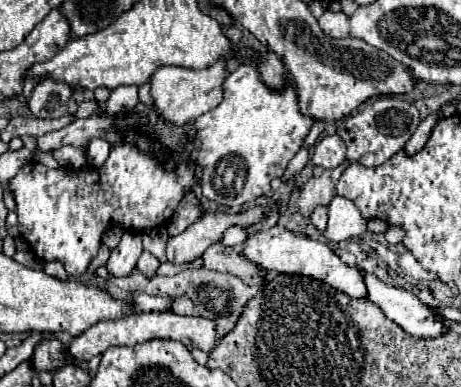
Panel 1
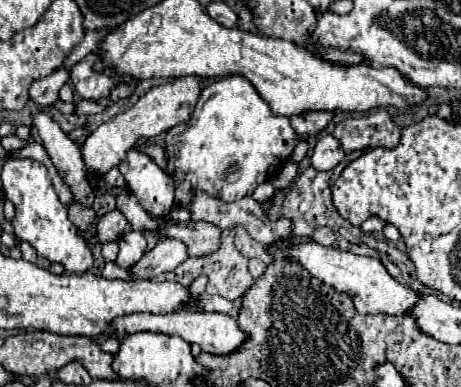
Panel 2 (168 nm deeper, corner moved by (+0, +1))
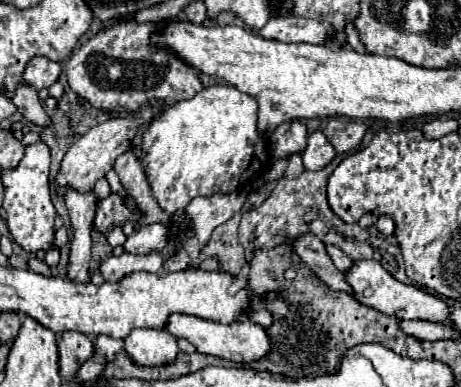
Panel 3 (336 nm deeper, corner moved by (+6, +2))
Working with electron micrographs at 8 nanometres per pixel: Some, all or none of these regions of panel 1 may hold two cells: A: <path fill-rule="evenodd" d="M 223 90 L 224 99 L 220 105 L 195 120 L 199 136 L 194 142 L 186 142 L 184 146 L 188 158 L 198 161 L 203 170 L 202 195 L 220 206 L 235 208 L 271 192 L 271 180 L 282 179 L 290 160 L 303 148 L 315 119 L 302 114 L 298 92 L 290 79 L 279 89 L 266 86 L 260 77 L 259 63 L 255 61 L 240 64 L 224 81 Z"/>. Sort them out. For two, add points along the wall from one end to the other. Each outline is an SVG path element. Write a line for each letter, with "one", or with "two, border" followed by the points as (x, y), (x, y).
A: one

